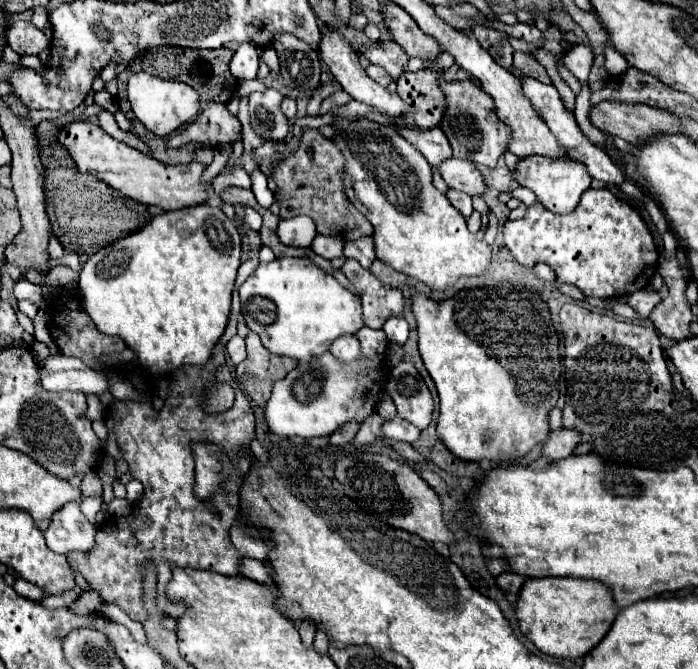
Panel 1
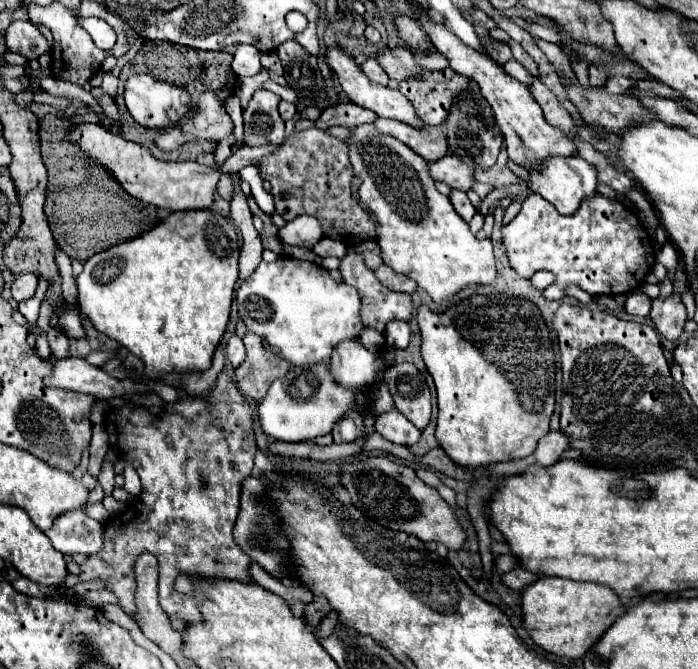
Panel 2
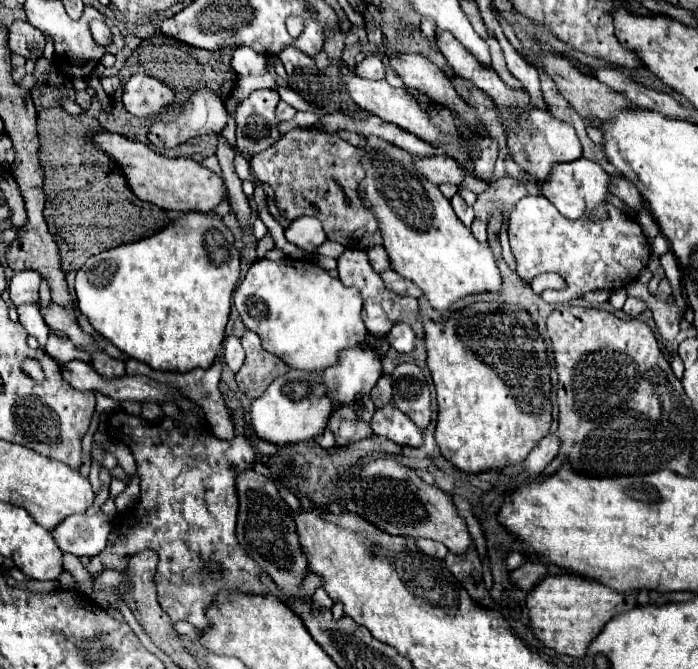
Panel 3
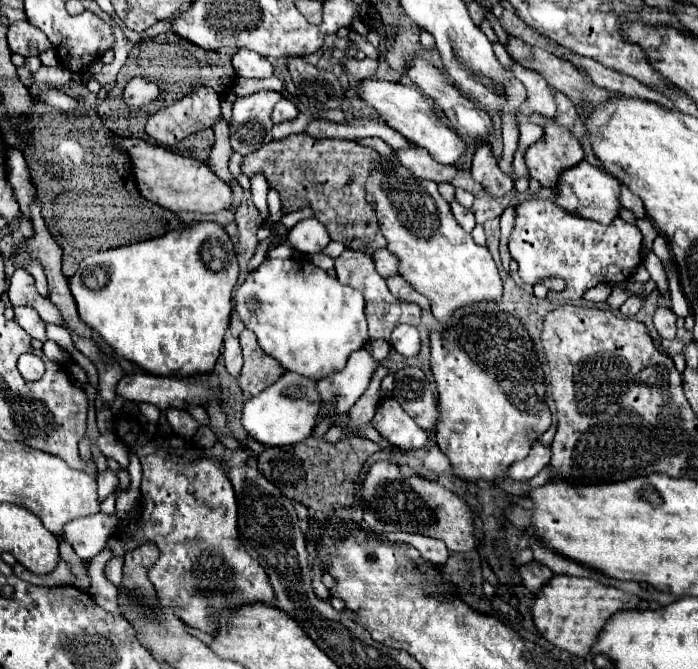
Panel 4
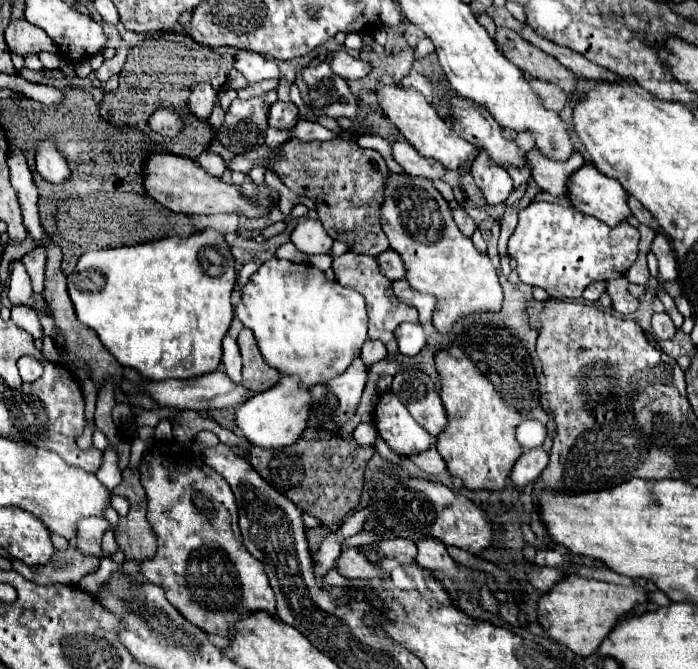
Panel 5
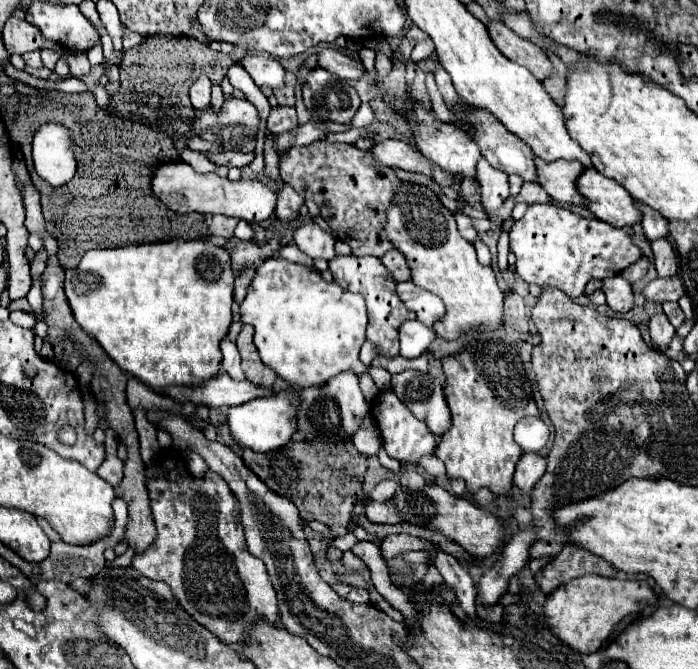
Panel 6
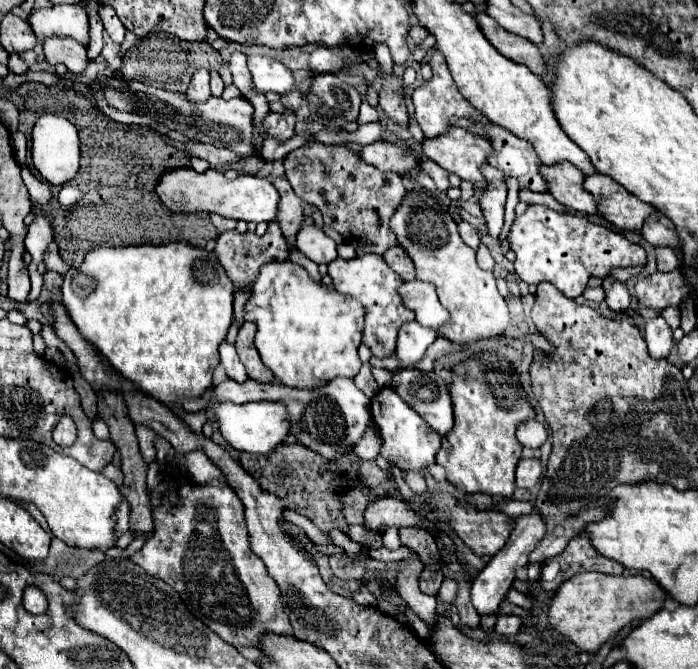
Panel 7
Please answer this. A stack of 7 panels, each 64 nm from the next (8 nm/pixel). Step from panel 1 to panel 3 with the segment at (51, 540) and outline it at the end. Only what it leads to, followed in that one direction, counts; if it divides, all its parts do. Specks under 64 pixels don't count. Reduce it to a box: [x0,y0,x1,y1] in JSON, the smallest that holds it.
[50,514,112,556]

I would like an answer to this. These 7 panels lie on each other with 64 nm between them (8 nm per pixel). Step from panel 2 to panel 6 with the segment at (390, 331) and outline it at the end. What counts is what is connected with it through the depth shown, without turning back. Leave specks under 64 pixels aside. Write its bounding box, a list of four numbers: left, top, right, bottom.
[400,320,436,358]

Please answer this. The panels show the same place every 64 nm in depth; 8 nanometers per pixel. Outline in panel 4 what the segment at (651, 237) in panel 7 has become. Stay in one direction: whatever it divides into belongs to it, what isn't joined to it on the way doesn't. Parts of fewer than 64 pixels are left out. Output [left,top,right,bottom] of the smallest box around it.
[620,184,648,218]

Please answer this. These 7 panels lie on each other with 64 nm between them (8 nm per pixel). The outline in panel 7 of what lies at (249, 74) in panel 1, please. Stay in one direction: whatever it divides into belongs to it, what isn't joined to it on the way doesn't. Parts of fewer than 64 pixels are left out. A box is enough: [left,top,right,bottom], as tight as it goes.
[248,56,294,92]

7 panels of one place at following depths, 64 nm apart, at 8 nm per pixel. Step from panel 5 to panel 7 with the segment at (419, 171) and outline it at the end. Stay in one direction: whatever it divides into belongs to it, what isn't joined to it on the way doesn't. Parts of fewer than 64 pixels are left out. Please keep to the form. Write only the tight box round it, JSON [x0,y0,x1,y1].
[362,140,420,172]

